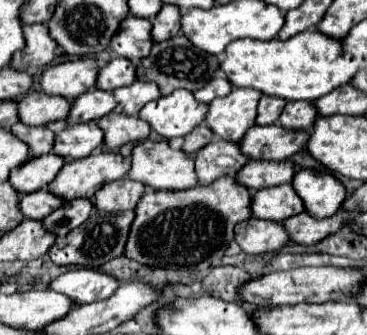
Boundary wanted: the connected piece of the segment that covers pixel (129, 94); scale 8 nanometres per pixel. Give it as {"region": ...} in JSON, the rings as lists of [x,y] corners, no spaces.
{"region":[[[133,82],[131,86],[123,86],[115,90],[115,98],[121,104],[121,110],[129,116],[137,116],[139,110],[151,102],[151,100],[159,100],[161,92],[159,88],[155,88],[155,84],[147,84],[147,82]]]}

